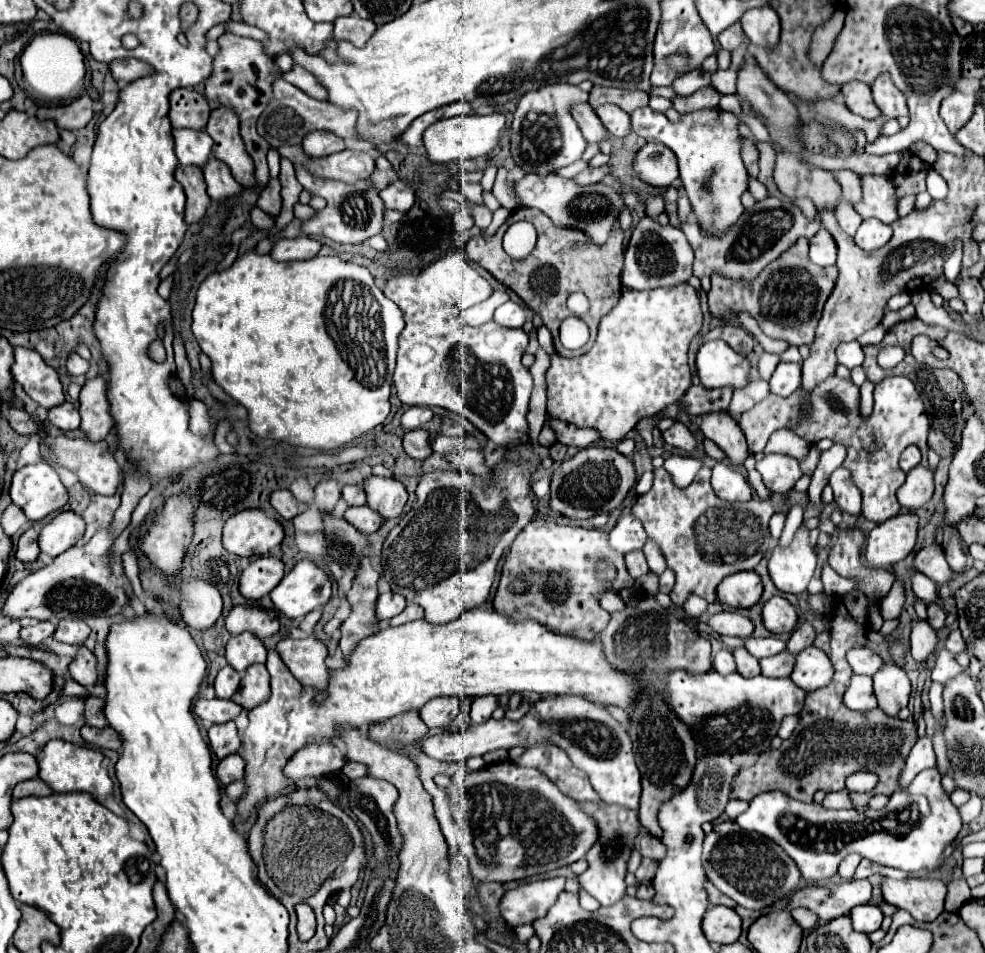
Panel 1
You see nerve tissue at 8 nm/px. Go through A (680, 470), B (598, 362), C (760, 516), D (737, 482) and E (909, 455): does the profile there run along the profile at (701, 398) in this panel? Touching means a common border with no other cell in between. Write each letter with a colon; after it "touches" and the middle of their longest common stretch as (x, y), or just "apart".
A: apart
B: touches (684, 394)
C: apart
D: apart
E: apart

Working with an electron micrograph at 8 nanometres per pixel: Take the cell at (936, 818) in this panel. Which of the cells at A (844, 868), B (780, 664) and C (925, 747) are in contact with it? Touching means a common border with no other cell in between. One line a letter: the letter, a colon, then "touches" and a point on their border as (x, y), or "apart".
A: touches (844, 857)
B: apart
C: touches (915, 777)

